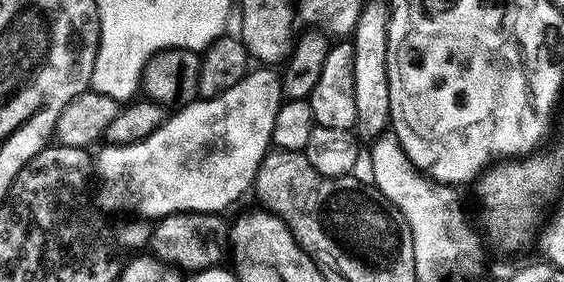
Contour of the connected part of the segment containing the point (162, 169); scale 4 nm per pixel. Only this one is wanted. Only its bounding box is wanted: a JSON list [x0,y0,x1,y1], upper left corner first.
[94,69,282,220]

